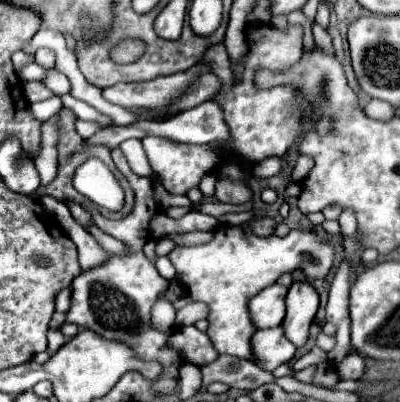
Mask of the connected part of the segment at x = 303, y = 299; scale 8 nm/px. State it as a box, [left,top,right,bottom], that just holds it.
[282,282,318,348]

